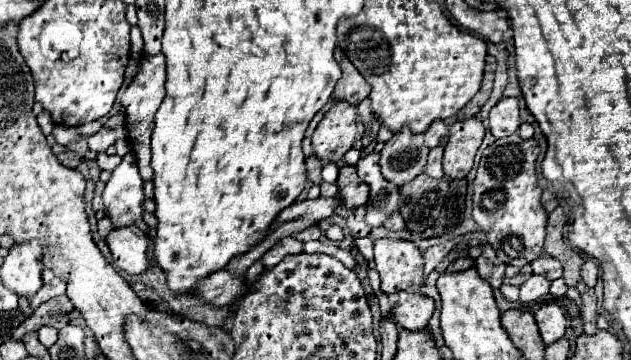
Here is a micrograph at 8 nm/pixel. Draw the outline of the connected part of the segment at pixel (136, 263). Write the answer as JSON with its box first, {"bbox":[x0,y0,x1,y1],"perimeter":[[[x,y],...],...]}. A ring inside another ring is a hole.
{"bbox":[106,226,148,274],"perimeter":[[[138,226],[112,228],[106,236],[106,244],[112,252],[116,266],[130,274],[142,274],[146,270],[148,238]]]}

